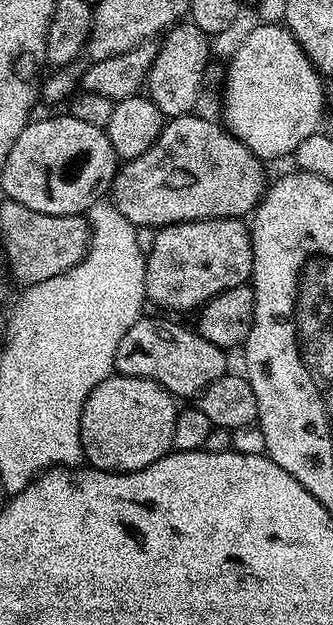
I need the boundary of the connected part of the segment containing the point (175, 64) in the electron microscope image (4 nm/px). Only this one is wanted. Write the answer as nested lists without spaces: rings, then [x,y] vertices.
[[[177,22],[163,33],[156,61],[148,71],[146,95],[164,117],[187,116],[197,111],[196,103],[204,88],[204,71],[208,68],[208,44],[210,38],[191,22]]]

